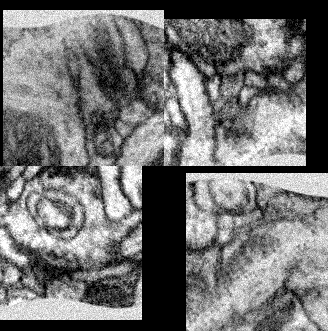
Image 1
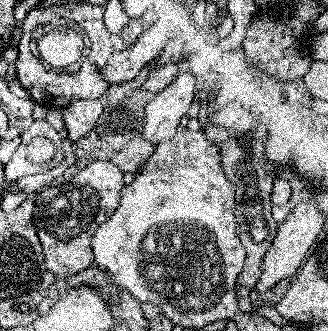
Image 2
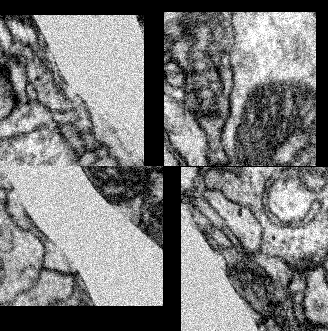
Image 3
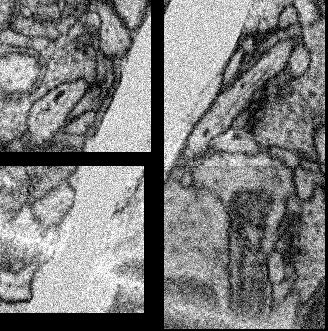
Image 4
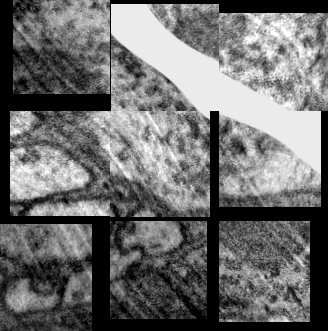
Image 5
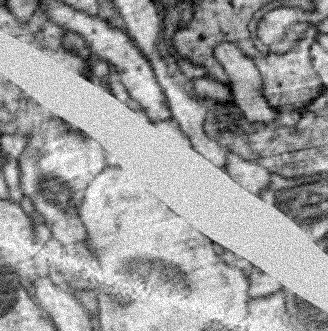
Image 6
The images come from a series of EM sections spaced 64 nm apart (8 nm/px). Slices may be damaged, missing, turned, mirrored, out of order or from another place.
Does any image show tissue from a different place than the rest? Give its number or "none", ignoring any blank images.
5

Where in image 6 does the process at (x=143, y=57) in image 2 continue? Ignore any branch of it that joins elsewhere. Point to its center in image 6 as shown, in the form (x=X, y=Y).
(x=246, y=87)

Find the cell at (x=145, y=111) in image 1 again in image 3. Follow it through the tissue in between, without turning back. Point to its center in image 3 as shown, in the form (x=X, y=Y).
(x=172, y=72)

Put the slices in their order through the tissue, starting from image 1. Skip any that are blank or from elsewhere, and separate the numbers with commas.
1, 2, 3, 4, 6

